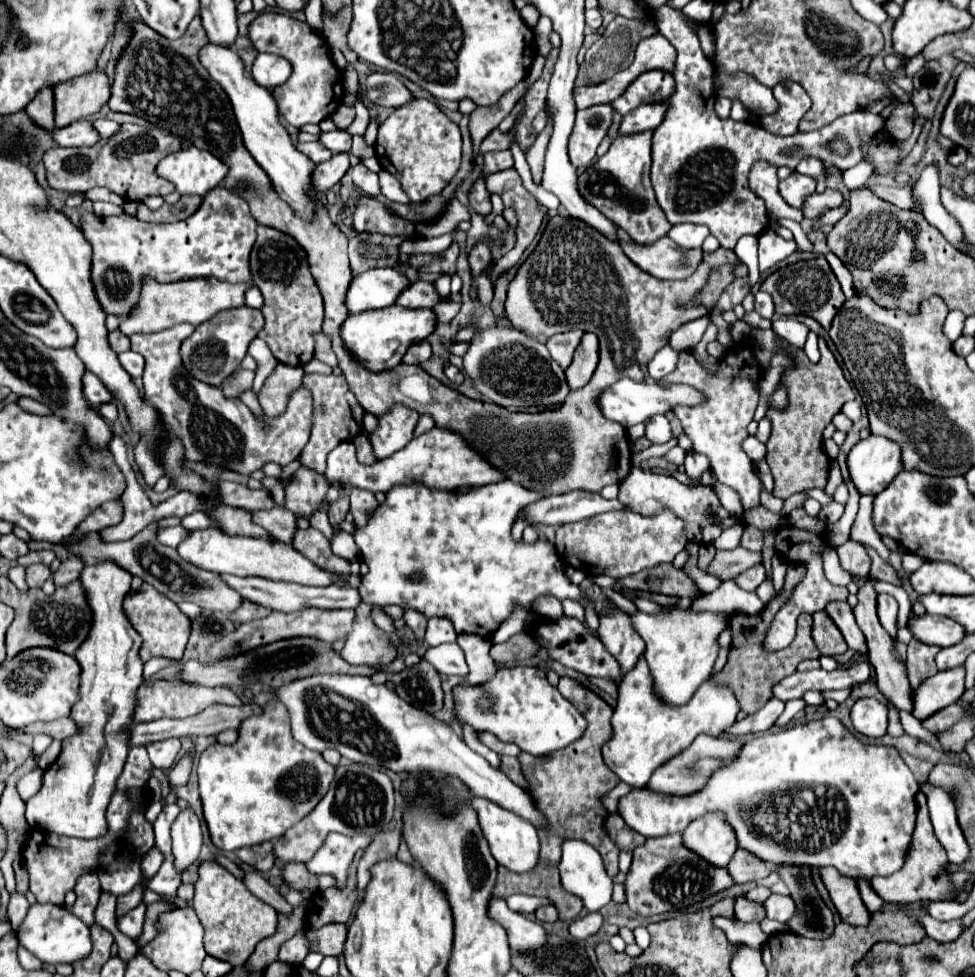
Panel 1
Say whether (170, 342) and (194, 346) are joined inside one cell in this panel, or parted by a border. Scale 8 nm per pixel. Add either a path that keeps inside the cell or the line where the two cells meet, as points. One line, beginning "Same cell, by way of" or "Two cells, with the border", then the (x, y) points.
Two cells, with the border (195, 327), (194, 333), (184, 340), (180, 348), (186, 370), (194, 378), (206, 382), (206, 384), (222, 386)

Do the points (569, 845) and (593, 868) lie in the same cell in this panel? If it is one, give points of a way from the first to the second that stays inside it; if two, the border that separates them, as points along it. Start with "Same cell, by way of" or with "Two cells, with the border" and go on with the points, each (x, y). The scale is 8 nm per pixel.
Same cell, by way of (582, 855)

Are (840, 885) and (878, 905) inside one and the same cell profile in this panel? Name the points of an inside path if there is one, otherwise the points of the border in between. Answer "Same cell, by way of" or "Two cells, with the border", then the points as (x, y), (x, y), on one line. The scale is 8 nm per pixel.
Two cells, with the border (856, 879), (856, 882), (858, 883), (859, 895), (861, 896), (862, 902), (866, 905), (867, 911), (870, 911), (873, 915)

